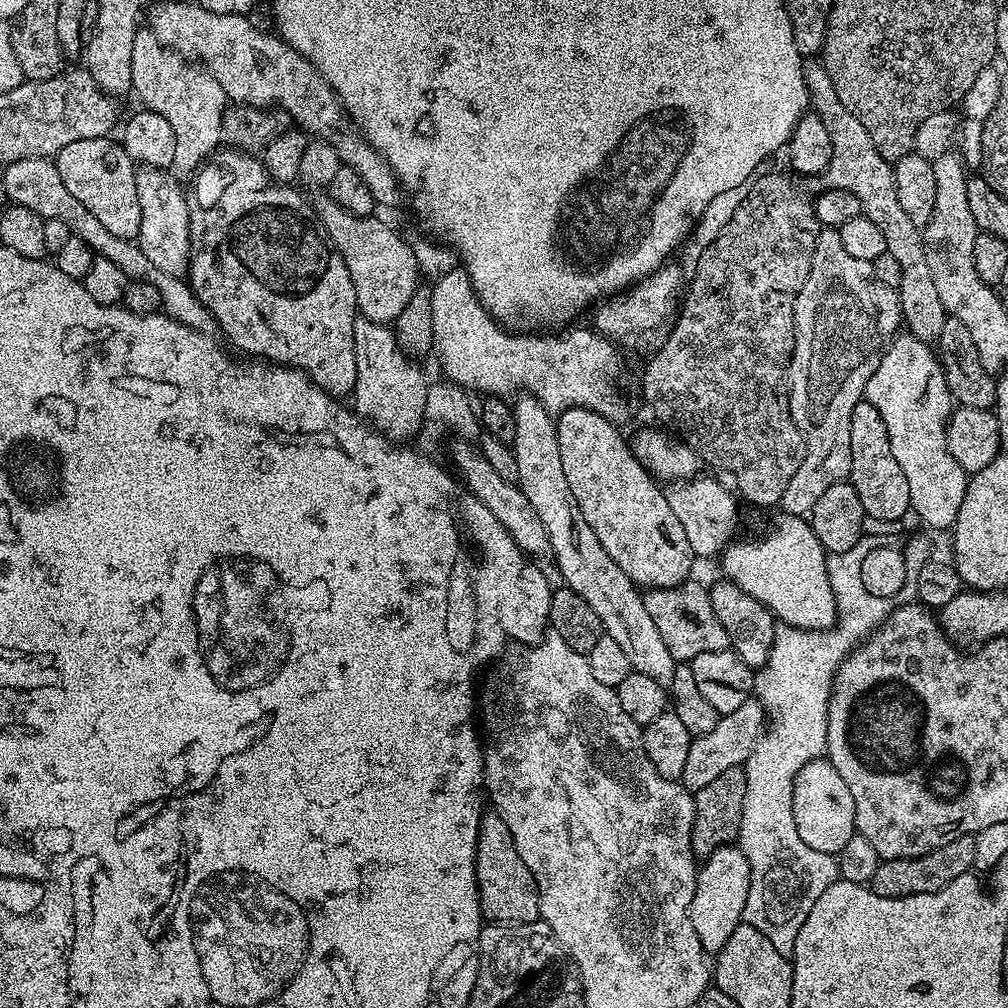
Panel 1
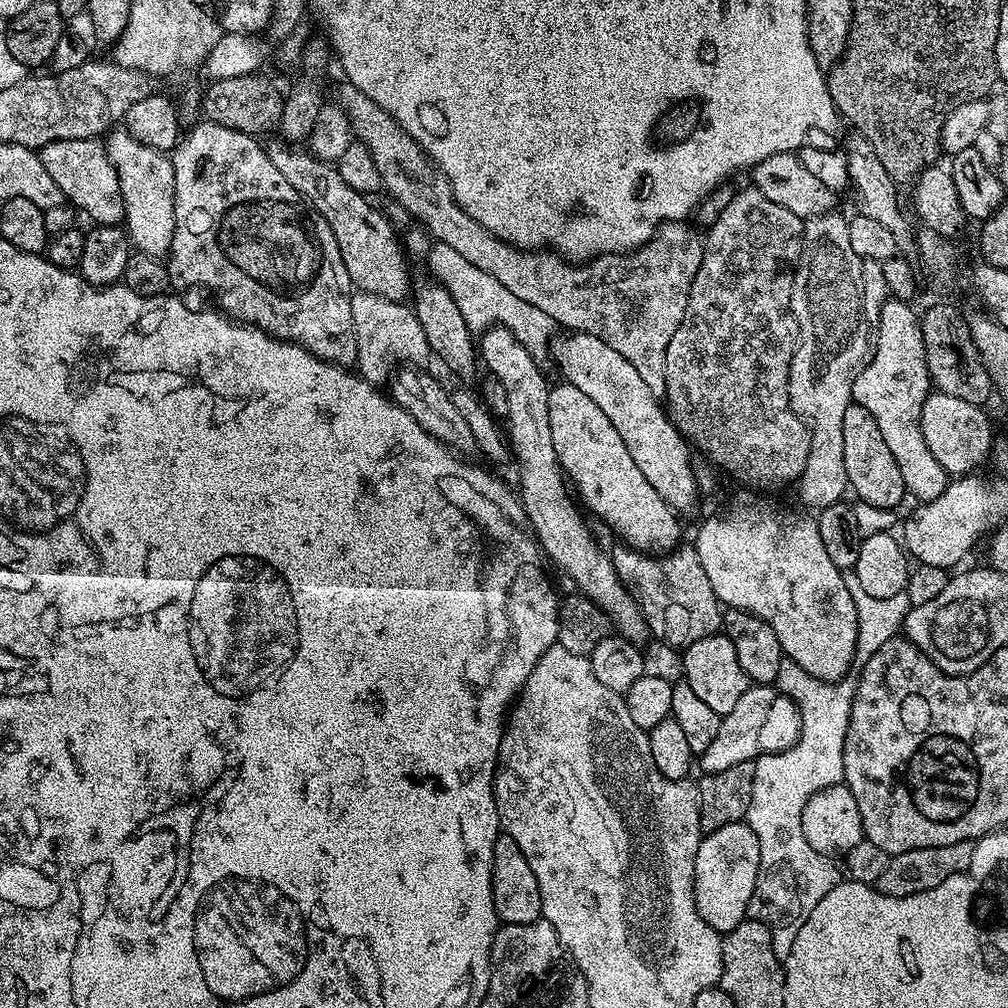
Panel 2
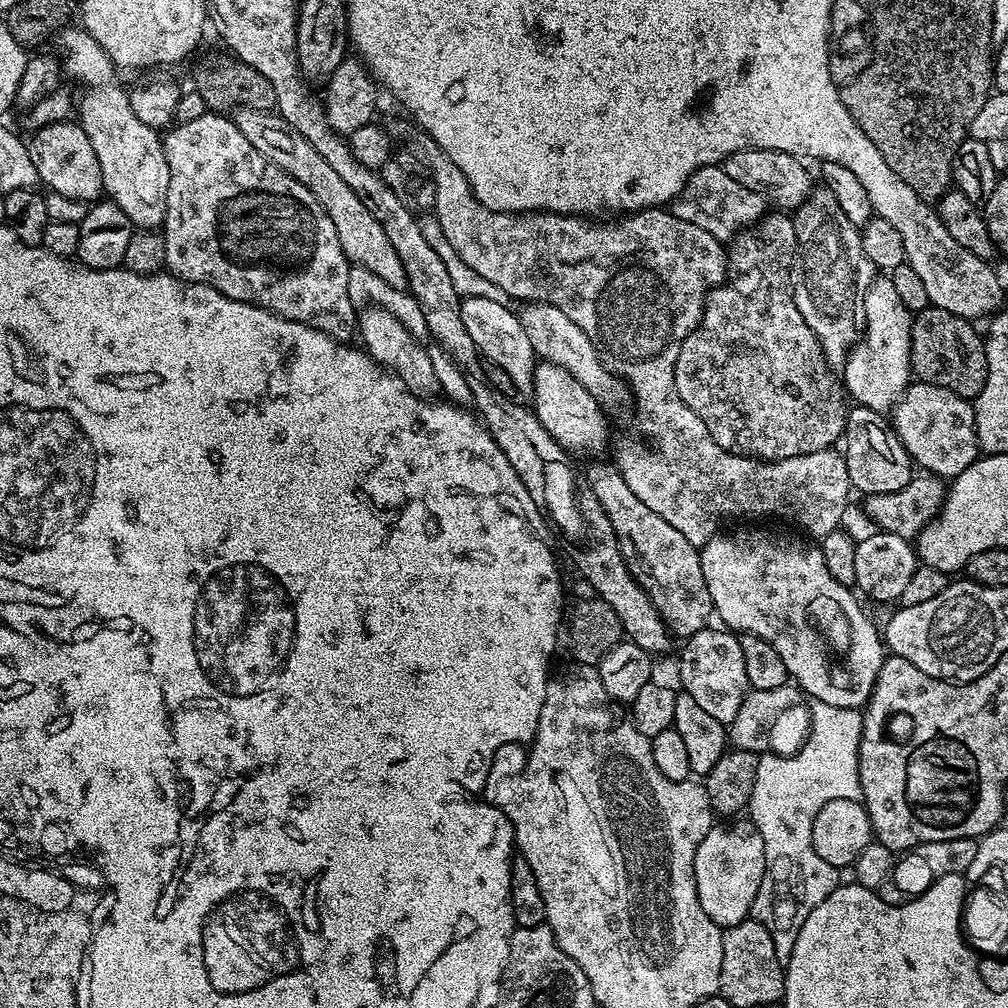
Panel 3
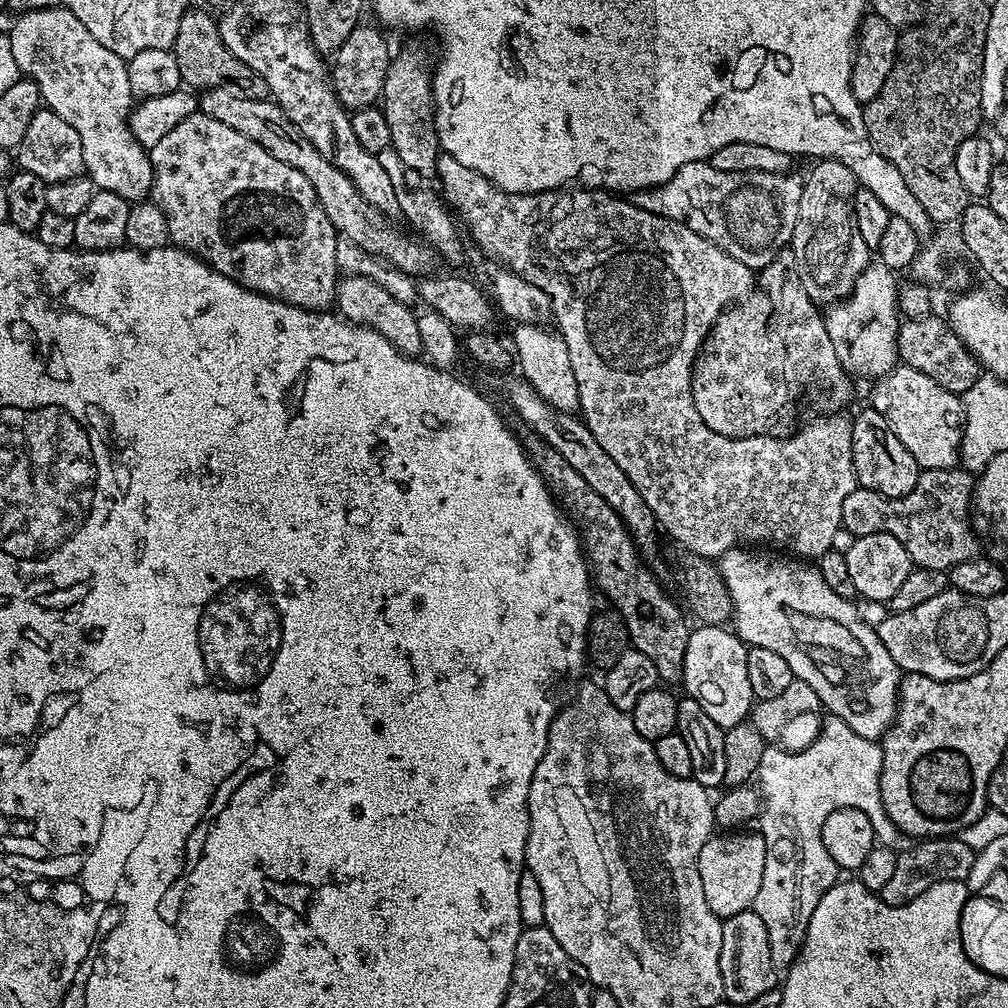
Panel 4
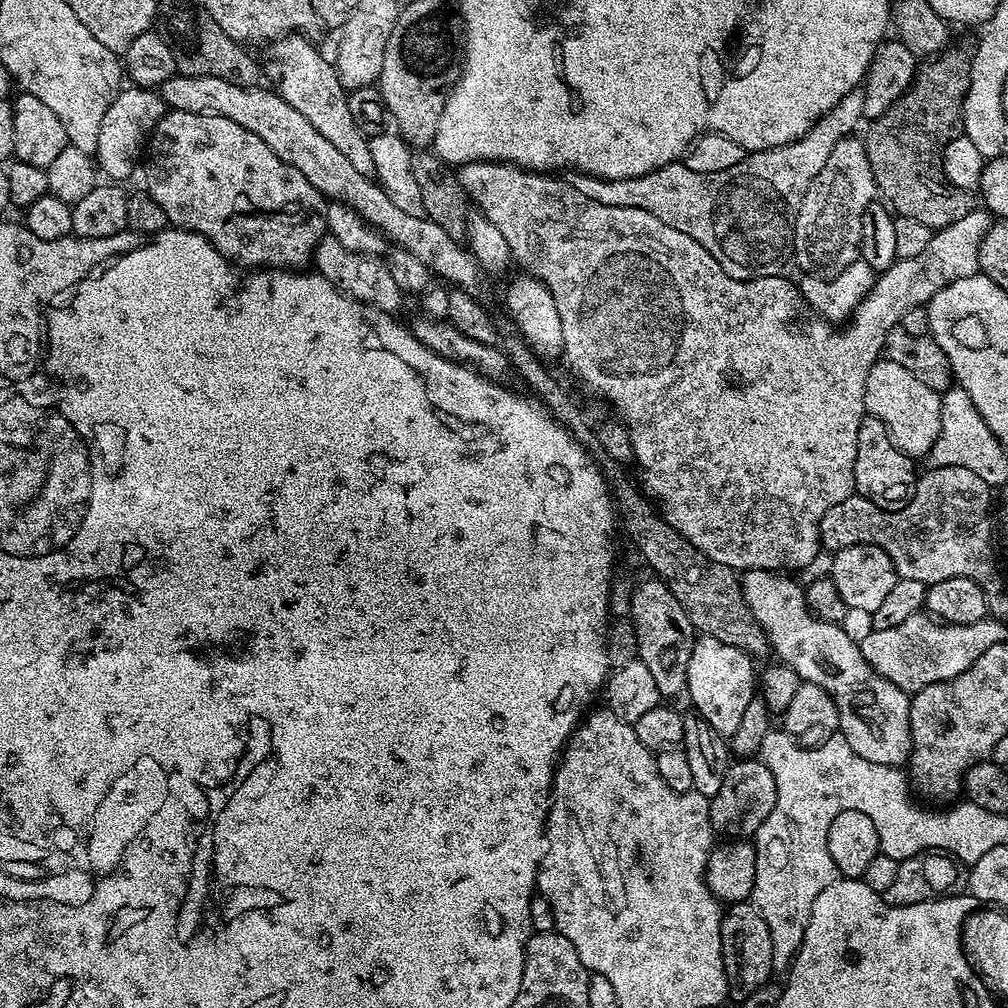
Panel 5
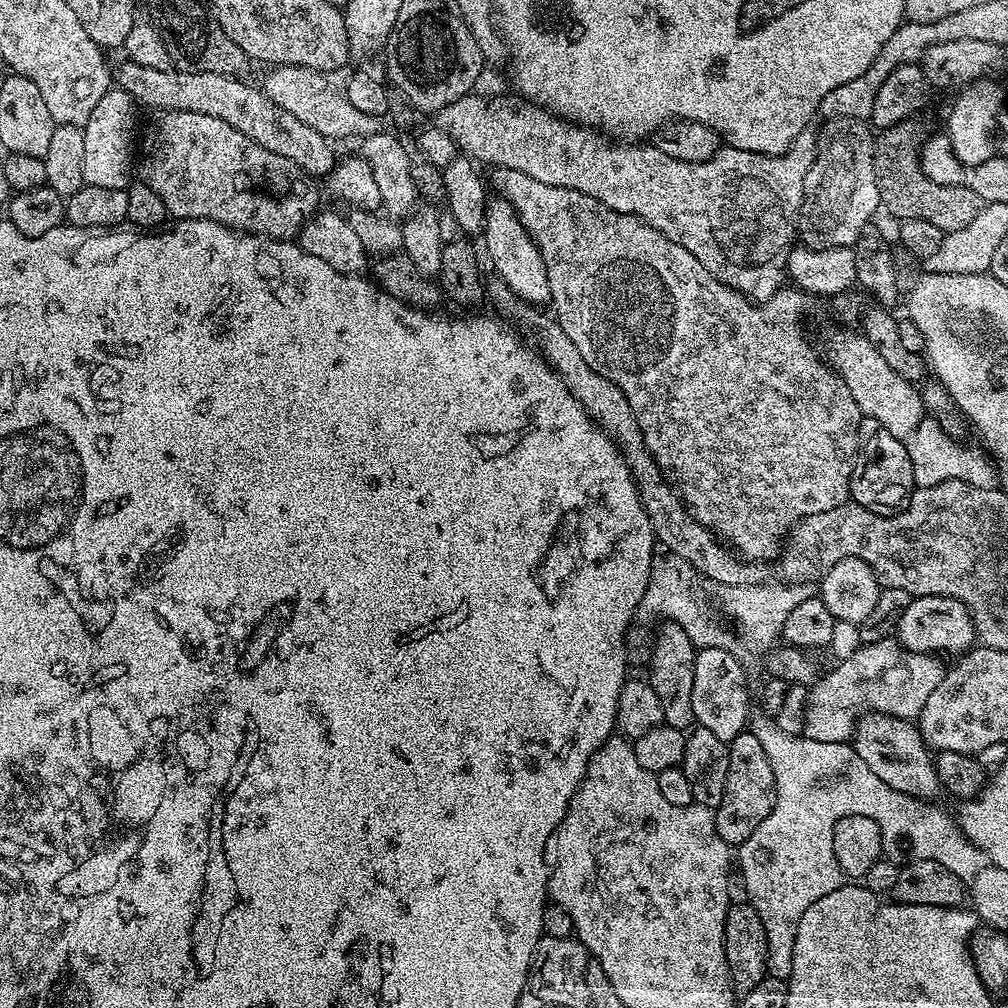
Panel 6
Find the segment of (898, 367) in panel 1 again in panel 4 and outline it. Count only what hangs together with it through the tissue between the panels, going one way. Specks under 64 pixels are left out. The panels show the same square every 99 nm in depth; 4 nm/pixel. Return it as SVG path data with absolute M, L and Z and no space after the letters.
M869 262L866 270L858 274L852 292L839 304L831 305L823 313L830 342L838 353L838 362L852 378L872 376L879 378L897 367L896 339L902 320L896 306L897 273L879 262Z

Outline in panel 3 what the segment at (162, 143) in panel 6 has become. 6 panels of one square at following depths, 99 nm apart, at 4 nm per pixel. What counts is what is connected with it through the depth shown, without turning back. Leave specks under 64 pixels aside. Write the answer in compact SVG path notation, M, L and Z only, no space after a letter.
M211 110L205 112L202 118L194 118L194 122L186 122L185 124L177 123L175 126L169 127L163 133L164 153L166 154L166 166L170 166L170 190L166 190L166 214L162 225L162 235L164 237L164 245L166 246L166 268L171 275L177 276L180 280L187 280L197 284L208 284L214 290L218 290L222 294L226 294L226 298L234 298L238 302L246 302L247 304L257 304L260 308L266 309L268 312L275 312L276 315L293 320L294 322L302 322L311 328L317 328L326 333L330 338L341 342L351 341L351 336L355 337L358 332L358 308L353 304L350 298L350 290L348 289L348 269L350 267L346 254L342 250L342 242L338 242L338 230L334 230L334 222L330 222L330 218L326 214L326 210L318 202L318 198L314 198L314 194L310 194L310 190L306 190L306 186L302 186L302 182L295 180L290 174L286 174L278 166L274 166L262 154L258 154L258 150L254 150L254 146L250 146L250 141L242 134L242 130L238 130L236 123L227 115L217 114Z

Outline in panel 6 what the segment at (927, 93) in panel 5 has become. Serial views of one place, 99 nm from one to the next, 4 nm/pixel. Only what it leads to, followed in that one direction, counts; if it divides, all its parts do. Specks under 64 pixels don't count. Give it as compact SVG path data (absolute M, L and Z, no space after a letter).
M919 119L903 120L894 126L883 129L875 137L874 174L878 182L878 194L883 211L896 216L897 221L906 218L918 218L931 222L943 232L962 230L969 222L974 222L984 209L985 202L974 194L967 186L947 188L938 186L938 182L930 182L920 169L920 146L926 139L926 131L919 124Z

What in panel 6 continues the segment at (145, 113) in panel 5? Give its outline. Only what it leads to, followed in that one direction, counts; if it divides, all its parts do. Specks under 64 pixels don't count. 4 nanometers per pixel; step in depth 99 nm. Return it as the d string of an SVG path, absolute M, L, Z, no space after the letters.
M118 86L109 87L102 102L94 106L94 114L90 114L90 118L82 126L86 142L86 154L82 166L85 184L127 189L130 183L128 175L131 172L133 175L134 172L132 131L136 128L136 111L138 111L136 101Z

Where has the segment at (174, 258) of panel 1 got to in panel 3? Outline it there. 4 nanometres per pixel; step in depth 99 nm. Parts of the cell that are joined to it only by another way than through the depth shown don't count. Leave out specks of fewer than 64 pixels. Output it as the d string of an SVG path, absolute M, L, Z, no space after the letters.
M68 26L59 33L60 48L68 52L62 56L62 68L68 72L80 84L85 84L88 89L84 92L84 97L78 100L78 123L86 130L90 138L90 146L94 146L94 154L98 154L98 166L102 168L102 182L107 199L115 202L130 218L133 226L140 230L156 230L163 225L166 214L166 190L170 190L170 166L166 166L166 154L164 153L164 141L161 133L155 128L146 126L138 122L138 114L130 110L130 98L125 89L120 89L120 84L116 81L118 69L112 63L112 59L94 42L94 38L83 27Z

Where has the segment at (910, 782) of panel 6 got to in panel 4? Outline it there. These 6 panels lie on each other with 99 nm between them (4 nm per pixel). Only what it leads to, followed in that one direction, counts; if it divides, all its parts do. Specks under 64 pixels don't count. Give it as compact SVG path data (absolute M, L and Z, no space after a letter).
M751 547L732 548L726 554L722 554L718 558L718 567L721 574L722 582L726 584L726 590L729 591L730 602L732 603L731 623L734 625L734 631L745 644L753 648L765 648L766 650L774 650L774 654L779 654L790 666L793 677L795 679L806 682L806 686L811 686L814 694L818 694L821 705L833 716L842 718L846 722L846 726L850 726L850 730L854 730L854 734L860 734L866 740L879 741L887 732L889 726L892 725L896 718L896 705L900 694L900 681L902 673L899 666L894 662L894 658L890 658L890 650L886 650L886 646L882 646L880 635L876 633L875 627L870 623L864 624L864 620L860 617L860 612L855 607L853 601L842 598L838 594L834 594L834 590L830 590L830 586L826 586L826 578L822 578L819 567L815 563L805 562L800 558L789 558L784 556L767 556L767 551L753 550Z

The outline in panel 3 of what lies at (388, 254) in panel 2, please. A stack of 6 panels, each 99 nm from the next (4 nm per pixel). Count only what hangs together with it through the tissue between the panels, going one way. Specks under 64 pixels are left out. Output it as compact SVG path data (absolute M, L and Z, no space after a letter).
M237 108L231 113L230 118L236 123L238 130L242 130L243 136L250 141L250 146L258 150L258 154L262 154L274 166L302 182L302 186L306 186L306 190L310 190L310 194L318 198L330 222L334 222L334 230L338 230L338 242L342 242L342 250L349 265L378 274L378 278L394 286L394 290L407 289L406 269L402 267L394 246L390 246L386 230L378 226L374 214L370 214L370 210L362 206L361 200L354 195L354 190L350 190L350 186L346 186L346 182L338 178L338 173L332 167L326 166L318 150L314 150L314 146L310 146L310 142L306 142L302 134L295 132L278 114L266 114L262 108Z

